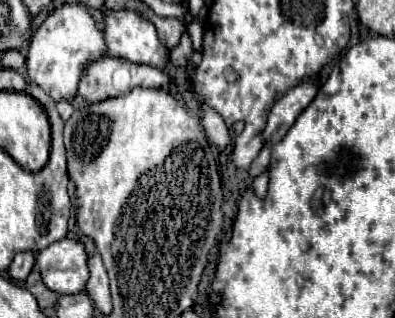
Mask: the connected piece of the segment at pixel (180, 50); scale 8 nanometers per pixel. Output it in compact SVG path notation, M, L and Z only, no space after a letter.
M183 33L179 45L175 45L169 51L169 63L173 63L175 67L185 67L187 65L187 53L191 53L193 45L191 45L191 37L187 33Z

